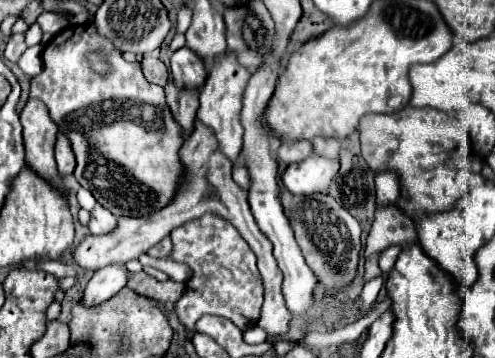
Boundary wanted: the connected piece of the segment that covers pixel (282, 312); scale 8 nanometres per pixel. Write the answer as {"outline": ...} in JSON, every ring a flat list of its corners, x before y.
{"outline":[[196,121,196,129,192,133,192,137,188,137,188,141,184,141,182,149,180,149,180,161,182,161,182,181,180,181,180,189,176,191,174,199,160,209,158,213,150,215,150,217,120,217,118,219,118,227,108,233,108,235,88,235,82,245,74,251,74,261,78,265,82,265,84,269,100,269,104,265,110,263,126,263,130,259,140,257,142,253,146,253,152,245,156,245,162,237,170,235,172,229,184,225,186,221,198,219,202,217,204,211,214,211,220,217,224,217,226,221,230,221,240,235,246,239,246,243,250,245,250,249,254,251,256,259,258,259,258,269,264,281,264,305,262,305,262,317,258,321,258,327,262,327,268,337,276,337,276,335,286,335,290,329,290,313,284,305,284,295,282,295,282,273,276,265,276,259,272,257,272,243,264,237,264,233,258,229,250,205,248,205,248,191,240,185,234,183,232,179,232,161,228,161,228,157,224,157,218,149,216,149,216,141,212,141,212,131,204,129,204,125,200,125,200,121]]}

